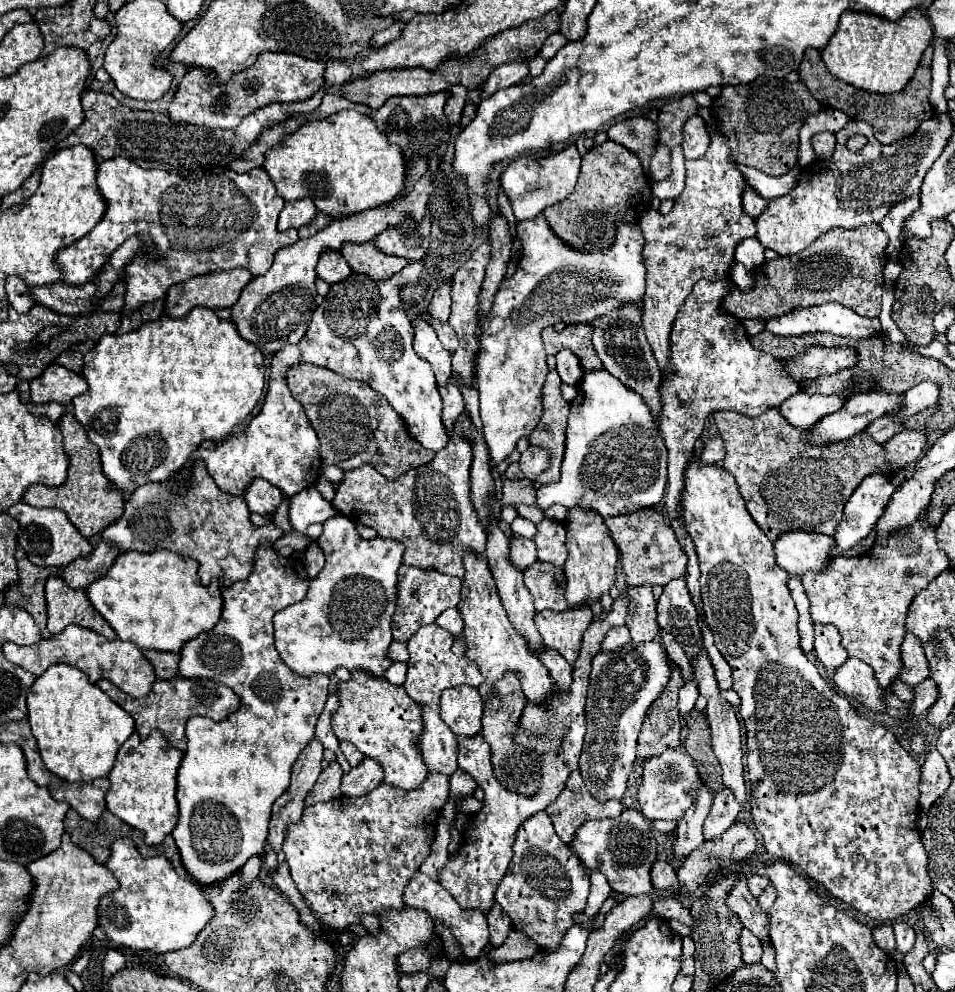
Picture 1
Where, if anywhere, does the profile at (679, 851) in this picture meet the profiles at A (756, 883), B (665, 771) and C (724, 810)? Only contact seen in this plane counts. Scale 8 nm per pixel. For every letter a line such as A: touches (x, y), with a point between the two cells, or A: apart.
A: apart
B: touches (692, 803)
C: touches (705, 818)

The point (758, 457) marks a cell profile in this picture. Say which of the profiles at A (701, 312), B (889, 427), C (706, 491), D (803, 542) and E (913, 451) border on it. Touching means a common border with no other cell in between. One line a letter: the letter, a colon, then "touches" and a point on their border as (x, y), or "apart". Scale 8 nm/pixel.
A: touches (744, 413)
B: touches (872, 437)
C: touches (745, 504)
D: touches (805, 530)
E: touches (885, 458)

